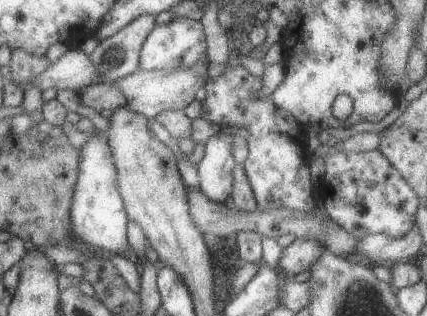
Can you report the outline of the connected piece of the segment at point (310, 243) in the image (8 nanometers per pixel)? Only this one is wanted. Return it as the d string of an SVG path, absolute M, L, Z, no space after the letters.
M296 238L290 245L283 247L276 270L280 269L285 278L295 276L304 270L309 270L315 260L323 254L326 248L311 238Z

